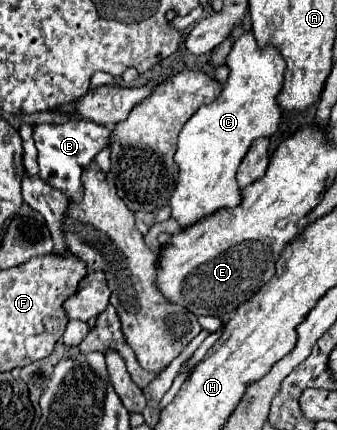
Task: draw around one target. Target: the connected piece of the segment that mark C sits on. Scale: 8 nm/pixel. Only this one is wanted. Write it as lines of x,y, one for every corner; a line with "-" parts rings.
247,30
235,40
225,64
229,68
229,78
219,98
201,106
179,132
175,152
179,178
169,206
173,218
181,226
191,226
219,208
231,208
241,202
239,186
235,182
237,168
255,140
271,138
277,132
283,116
277,94
283,88
285,62
277,62
277,48
273,44
261,48
251,30

